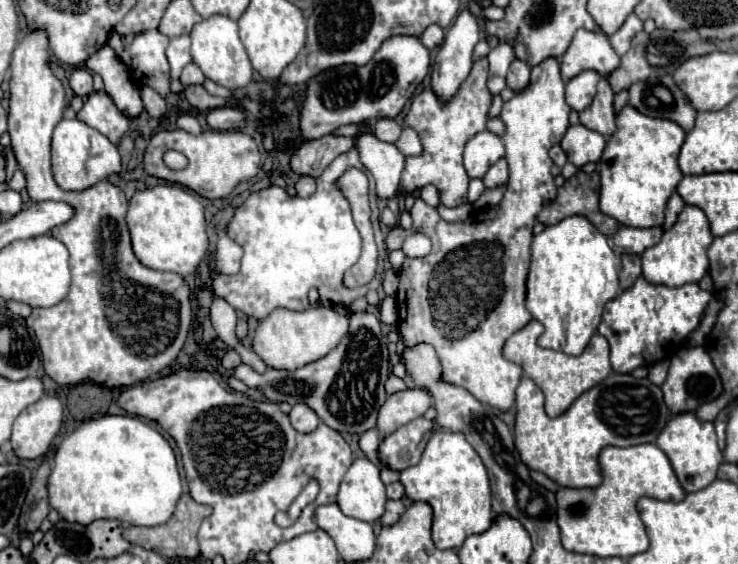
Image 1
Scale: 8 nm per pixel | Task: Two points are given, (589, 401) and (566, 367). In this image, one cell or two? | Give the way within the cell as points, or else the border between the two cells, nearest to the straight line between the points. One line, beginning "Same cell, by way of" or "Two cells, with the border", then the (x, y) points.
Two cells, with the border (523, 375), (531, 378), (541, 388), (545, 396), (545, 411), (548, 413), (548, 416), (558, 417), (566, 412), (584, 392), (597, 386), (613, 371)

